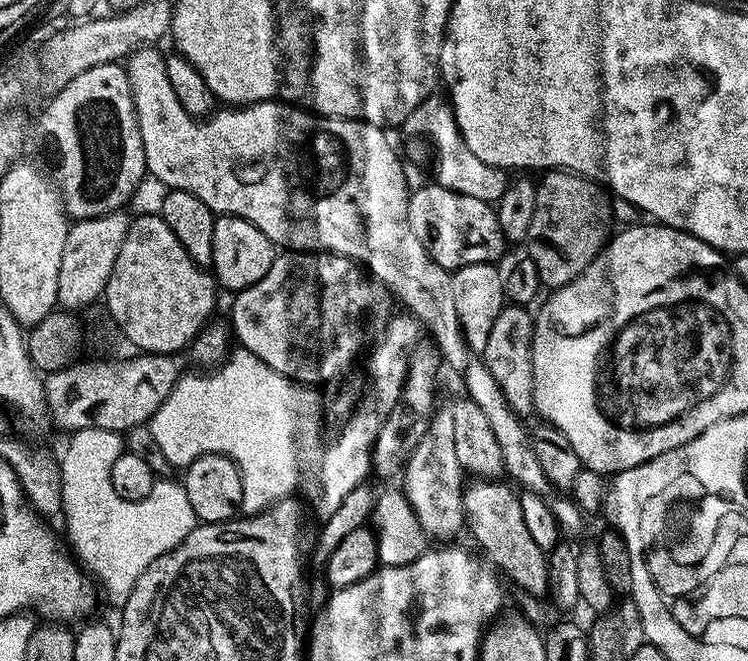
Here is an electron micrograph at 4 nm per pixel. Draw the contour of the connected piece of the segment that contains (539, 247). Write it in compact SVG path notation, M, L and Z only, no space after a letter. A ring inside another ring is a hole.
M548 170L541 176L544 177L536 184L536 205L528 231L526 255L534 262L534 266L538 266L541 285L545 289L555 290L578 278L578 274L582 274L590 266L593 258L604 251L614 228L612 200L597 181L578 176L575 172Z

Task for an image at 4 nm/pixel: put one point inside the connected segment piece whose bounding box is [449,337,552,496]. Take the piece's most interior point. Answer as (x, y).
(520, 460)

